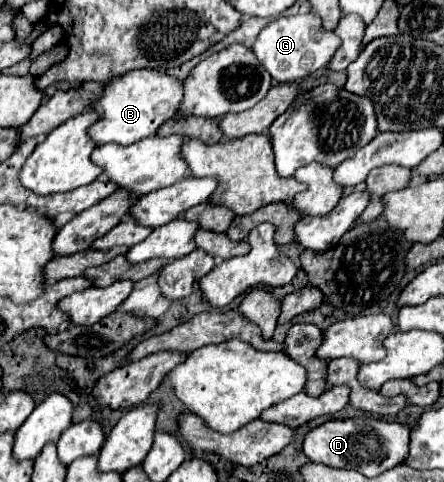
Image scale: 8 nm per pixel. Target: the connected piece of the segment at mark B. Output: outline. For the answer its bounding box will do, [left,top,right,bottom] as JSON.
[89,70,183,144]

